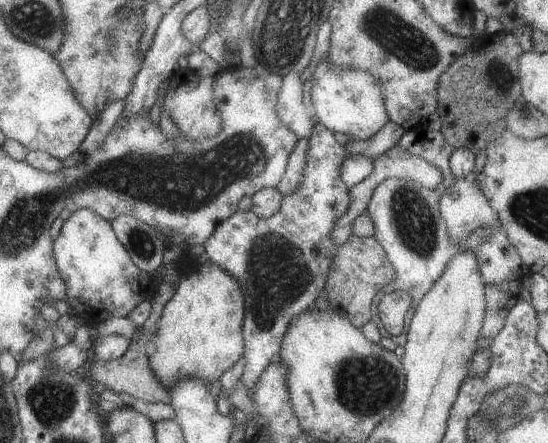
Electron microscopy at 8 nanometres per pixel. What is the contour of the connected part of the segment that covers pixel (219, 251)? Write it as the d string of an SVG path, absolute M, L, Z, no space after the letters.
M314 123L312 133L307 139L307 152L305 152L305 168L303 169L303 182L301 188L289 196L281 197L279 210L269 218L257 218L251 210L238 209L229 218L216 225L213 234L203 242L203 250L211 264L216 264L233 276L242 288L245 312L242 320L243 338L243 372L238 383L253 388L272 360L278 357L283 336L289 320L299 316L301 312L310 309L309 305L322 294L325 280L334 256L335 244L331 240L331 228L339 216L347 210L350 198L348 186L341 180L340 166L347 152L337 143L333 133L320 123Z

